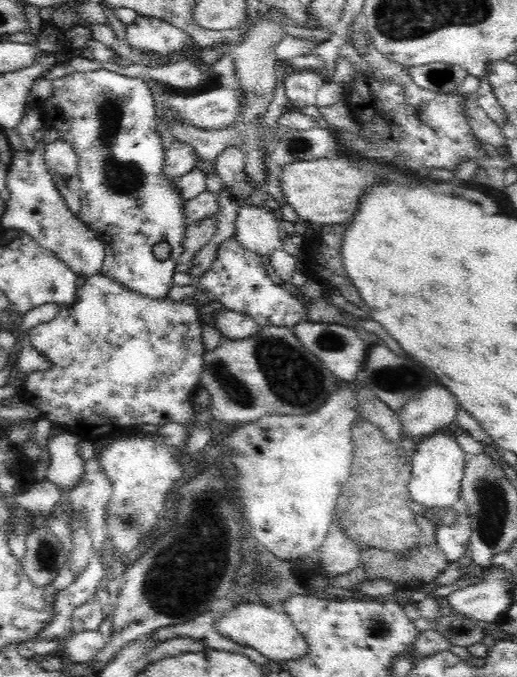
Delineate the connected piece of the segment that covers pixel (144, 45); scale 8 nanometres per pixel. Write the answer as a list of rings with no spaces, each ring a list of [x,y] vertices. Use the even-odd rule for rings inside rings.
[[[137,16],[136,20],[126,27],[125,41],[133,50],[142,52],[153,52],[154,54],[170,55],[180,52],[184,46],[190,46],[190,36],[181,28],[172,26],[169,22],[164,22],[160,18],[153,16]]]

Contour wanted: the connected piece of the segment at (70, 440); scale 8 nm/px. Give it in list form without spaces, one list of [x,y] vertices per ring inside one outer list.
[[[63,431],[49,438],[49,467],[46,478],[63,490],[70,490],[80,484],[84,476],[84,460],[76,449],[79,437],[72,432]]]

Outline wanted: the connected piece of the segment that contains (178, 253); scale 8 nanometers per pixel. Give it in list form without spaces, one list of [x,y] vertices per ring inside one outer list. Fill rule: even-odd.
[[[98,69],[95,71],[87,72],[73,72],[68,76],[62,76],[56,78],[52,82],[52,96],[48,96],[46,100],[39,101],[39,107],[44,114],[44,123],[46,128],[54,128],[59,131],[58,140],[62,140],[70,144],[77,153],[79,160],[79,178],[82,183],[80,191],[81,208],[79,217],[88,226],[96,232],[97,237],[104,243],[106,248],[106,258],[104,259],[100,274],[107,276],[110,279],[114,279],[117,283],[124,285],[124,287],[144,294],[146,296],[163,299],[168,296],[168,291],[172,288],[173,280],[172,274],[176,266],[177,261],[182,256],[184,251],[184,236],[187,229],[188,219],[185,214],[185,200],[177,190],[177,180],[169,180],[164,175],[164,162],[165,162],[165,149],[163,142],[161,141],[161,135],[157,131],[156,110],[154,109],[154,99],[152,99],[152,93],[150,93],[150,87],[146,84],[146,79],[142,77],[128,77],[120,75],[113,71],[106,69]],[[166,238],[166,242],[172,246],[172,266],[162,266],[164,262],[158,260],[153,254],[153,248],[162,242]]]

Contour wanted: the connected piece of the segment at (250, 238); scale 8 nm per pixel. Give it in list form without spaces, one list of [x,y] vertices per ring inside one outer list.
[[[242,205],[235,225],[234,237],[248,251],[265,257],[281,249],[284,229],[274,211],[258,205]]]

